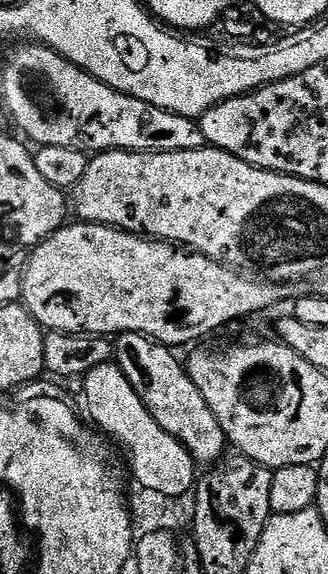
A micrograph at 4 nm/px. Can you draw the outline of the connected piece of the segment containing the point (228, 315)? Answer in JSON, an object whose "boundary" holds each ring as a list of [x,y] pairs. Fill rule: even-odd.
{"boundary":[[[75,221],[75,226],[71,224],[63,225],[61,230],[39,242],[37,246],[29,251],[30,259],[22,270],[22,296],[21,305],[26,307],[28,313],[42,325],[43,331],[64,332],[65,334],[97,334],[99,336],[117,336],[120,334],[145,334],[147,338],[153,338],[155,342],[163,342],[165,346],[179,348],[178,346],[189,347],[191,344],[198,344],[201,338],[206,338],[209,334],[217,332],[221,326],[226,326],[229,322],[238,322],[241,318],[250,318],[253,314],[258,314],[261,310],[266,310],[269,306],[278,306],[281,302],[289,303],[291,300],[302,297],[304,290],[301,285],[287,284],[284,282],[268,282],[259,280],[246,272],[239,272],[232,266],[225,266],[216,260],[212,260],[203,254],[196,254],[193,250],[188,250],[169,242],[160,242],[149,236],[141,234],[130,234],[126,230],[118,230],[114,226],[100,226],[97,222]]]}

